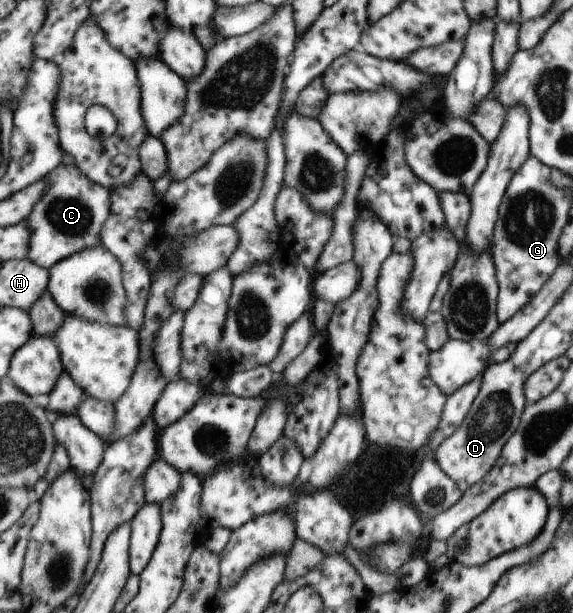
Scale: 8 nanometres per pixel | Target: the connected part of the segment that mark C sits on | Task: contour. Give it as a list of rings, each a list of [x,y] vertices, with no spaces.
[[[67,156],[44,179],[47,181],[46,191],[40,201],[36,203],[34,211],[27,217],[27,222],[31,227],[28,259],[35,262],[36,265],[44,266],[50,270],[53,265],[70,257],[73,253],[81,252],[101,243],[103,225],[107,223],[108,217],[111,216],[112,193],[109,189],[100,185],[99,182],[93,182],[91,178],[82,173],[78,165]]]

